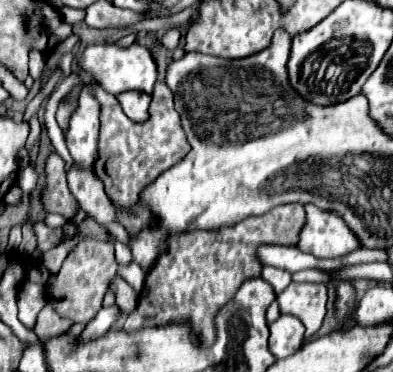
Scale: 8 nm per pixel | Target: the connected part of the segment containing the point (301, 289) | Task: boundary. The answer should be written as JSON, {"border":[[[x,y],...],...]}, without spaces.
{"border":[[[292,283],[278,295],[280,311],[296,315],[304,327],[304,339],[310,339],[320,327],[326,313],[324,283]]]}

